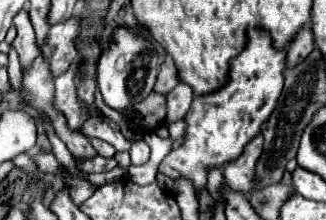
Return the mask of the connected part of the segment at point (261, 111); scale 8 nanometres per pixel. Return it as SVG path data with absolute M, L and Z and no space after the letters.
M250 28L244 52L232 60L228 84L220 92L194 98L190 112L184 116L184 142L160 162L158 172L172 180L190 180L196 192L206 190L210 170L224 168L224 164L236 160L242 154L244 146L260 134L262 124L270 118L284 84L284 56L286 52L272 48L272 42L264 30Z

